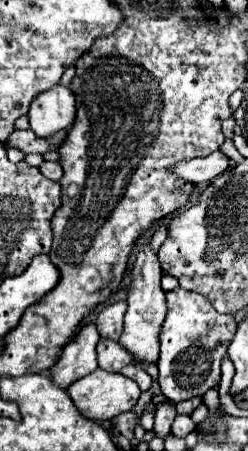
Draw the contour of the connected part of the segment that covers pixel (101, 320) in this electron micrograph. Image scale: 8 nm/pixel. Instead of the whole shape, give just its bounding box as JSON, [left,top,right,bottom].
[95,302,125,340]

